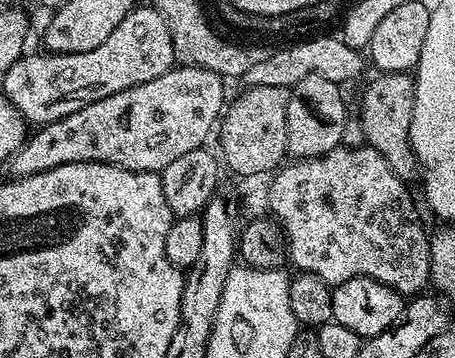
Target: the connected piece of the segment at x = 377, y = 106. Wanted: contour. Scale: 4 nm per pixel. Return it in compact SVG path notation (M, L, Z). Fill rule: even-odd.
M385 72L373 77L360 96L358 112L367 147L378 150L378 154L386 158L390 170L394 170L394 174L398 174L401 180L411 181L411 176L418 172L416 156L410 146L410 122L416 85L413 77L406 72Z

